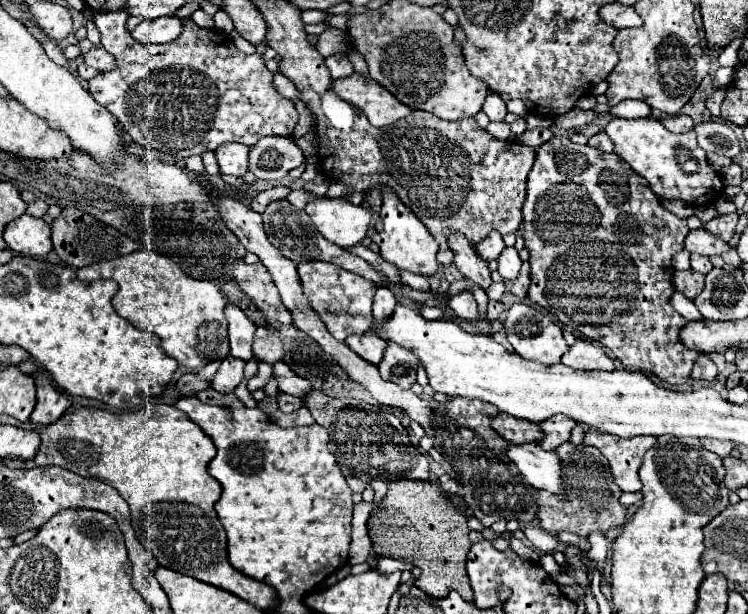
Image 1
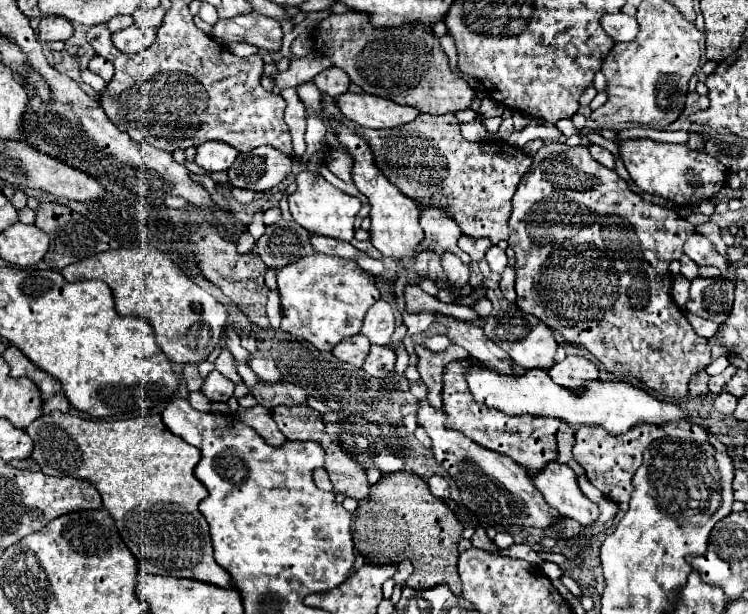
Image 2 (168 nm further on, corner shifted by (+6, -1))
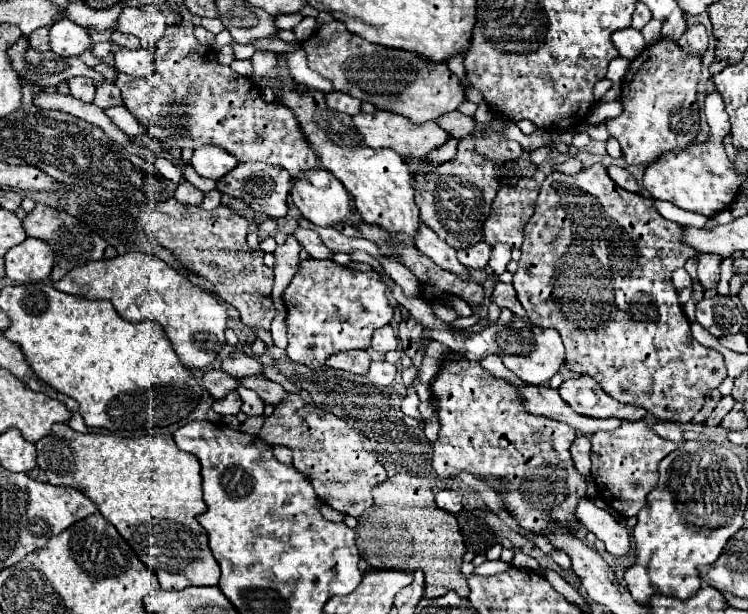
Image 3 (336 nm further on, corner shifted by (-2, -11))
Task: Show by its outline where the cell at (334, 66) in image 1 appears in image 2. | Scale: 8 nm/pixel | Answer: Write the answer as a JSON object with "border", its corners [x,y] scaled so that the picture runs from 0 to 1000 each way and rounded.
{"border":[[[443,109],[443,112],[437,112],[437,116],[429,116],[429,119],[418,129],[418,135],[426,142],[426,148],[432,148],[432,151],[437,151],[437,155],[443,155],[443,158],[451,158],[451,155],[456,155],[456,151],[464,148],[469,129],[464,125],[464,119],[459,119],[459,112]]]}

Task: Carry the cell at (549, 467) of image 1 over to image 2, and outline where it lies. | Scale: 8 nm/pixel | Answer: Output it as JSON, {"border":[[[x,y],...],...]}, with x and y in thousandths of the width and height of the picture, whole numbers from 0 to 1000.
{"border":[[[737,751],[721,770],[707,777],[721,803],[726,803],[726,813],[753,842],[769,845],[777,855],[787,855],[801,842],[798,822],[774,800],[771,774],[761,757]]]}

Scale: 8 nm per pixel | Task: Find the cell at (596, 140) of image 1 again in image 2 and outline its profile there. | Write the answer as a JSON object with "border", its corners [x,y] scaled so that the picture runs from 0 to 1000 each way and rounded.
{"border":[[[790,233],[790,236],[787,236],[787,249],[793,252],[793,259],[798,259],[801,265],[806,265],[809,272],[814,272],[814,275],[822,272],[822,256],[820,256],[809,239]]]}

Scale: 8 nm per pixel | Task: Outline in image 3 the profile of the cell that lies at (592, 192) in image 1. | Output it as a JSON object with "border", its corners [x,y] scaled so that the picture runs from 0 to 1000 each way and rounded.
{"border":[[[790,269],[787,275],[779,275],[769,285],[753,285],[753,282],[734,282],[723,301],[723,314],[718,324],[718,340],[715,350],[707,357],[705,370],[702,370],[702,393],[697,402],[697,422],[694,422],[694,438],[686,445],[686,467],[691,474],[691,487],[694,493],[702,500],[705,516],[710,520],[713,529],[718,533],[737,533],[745,536],[747,546],[753,549],[755,568],[758,568],[758,581],[755,581],[755,594],[761,604],[771,607],[771,611],[787,611],[793,614],[811,643],[817,643],[820,650],[830,653],[830,656],[852,656],[857,663],[862,663],[865,669],[870,669],[878,682],[886,686],[902,686],[902,689],[921,689],[932,669],[937,669],[937,663],[943,660],[943,647],[959,634],[967,617],[972,614],[972,601],[967,591],[967,581],[953,572],[940,565],[937,559],[932,559],[924,546],[924,533],[921,523],[910,503],[910,493],[905,487],[905,474],[897,461],[897,445],[908,435],[916,432],[918,422],[924,422],[929,415],[929,406],[910,396],[910,366],[886,357],[873,327],[862,324],[857,318],[833,311],[830,305],[822,305],[822,298],[817,295],[817,288],[811,285],[811,275],[806,269]]]}

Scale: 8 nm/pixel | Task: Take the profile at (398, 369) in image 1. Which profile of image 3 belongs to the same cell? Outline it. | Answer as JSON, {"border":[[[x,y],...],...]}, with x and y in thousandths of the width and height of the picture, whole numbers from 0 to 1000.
{"border":[[[499,588],[491,607],[491,617],[501,627],[501,630],[520,630],[531,614],[531,598],[517,591],[517,588]]]}

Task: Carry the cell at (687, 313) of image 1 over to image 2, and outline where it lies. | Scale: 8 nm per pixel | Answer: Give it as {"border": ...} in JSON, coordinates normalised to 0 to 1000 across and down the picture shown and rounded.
{"border":[[[916,507],[916,516],[918,516],[918,523],[924,526],[924,533],[929,536],[932,546],[937,546],[937,549],[943,549],[943,552],[951,552],[951,549],[956,546],[959,526],[945,523],[945,520],[940,520],[940,516],[932,516],[932,513],[921,510],[921,507]]]}

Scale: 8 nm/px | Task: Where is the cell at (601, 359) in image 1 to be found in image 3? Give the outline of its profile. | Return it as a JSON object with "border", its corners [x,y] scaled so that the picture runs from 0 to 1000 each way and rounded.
{"border":[[[766,614],[747,630],[747,643],[761,656],[761,663],[782,679],[811,682],[825,679],[833,686],[854,686],[865,679],[865,669],[846,660],[833,660],[814,647],[795,617]]]}

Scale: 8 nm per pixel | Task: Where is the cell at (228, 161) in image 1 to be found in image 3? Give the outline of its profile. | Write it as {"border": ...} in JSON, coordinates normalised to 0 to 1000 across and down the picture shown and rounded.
{"border":[[[263,239],[258,243],[258,256],[255,256],[255,272],[277,292],[295,292],[298,285],[303,285],[303,279],[309,279],[314,272],[314,265],[320,265],[309,249],[298,246],[295,239]]]}

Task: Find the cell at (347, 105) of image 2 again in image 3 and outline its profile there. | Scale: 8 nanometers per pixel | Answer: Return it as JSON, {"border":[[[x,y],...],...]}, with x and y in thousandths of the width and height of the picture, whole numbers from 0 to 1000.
{"border":[[[501,181],[501,184],[480,184],[472,191],[475,207],[480,210],[480,217],[485,220],[488,233],[499,243],[509,243],[509,239],[520,239],[525,246],[531,246],[539,256],[568,256],[571,249],[576,249],[579,243],[587,243],[590,236],[595,236],[603,223],[598,213],[592,213],[582,197],[571,197],[563,204],[549,200],[547,194],[541,194],[539,187],[525,187],[517,181]]]}

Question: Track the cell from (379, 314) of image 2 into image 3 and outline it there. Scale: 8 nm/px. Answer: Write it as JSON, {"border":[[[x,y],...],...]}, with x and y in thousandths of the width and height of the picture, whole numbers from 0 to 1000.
{"border":[[[515,529],[515,533],[509,533],[507,539],[501,539],[501,542],[499,542],[499,559],[496,559],[496,565],[499,565],[501,572],[507,572],[507,575],[528,572],[528,568],[533,565],[533,559],[531,559],[531,546],[528,546],[525,533],[523,533],[523,529]]]}

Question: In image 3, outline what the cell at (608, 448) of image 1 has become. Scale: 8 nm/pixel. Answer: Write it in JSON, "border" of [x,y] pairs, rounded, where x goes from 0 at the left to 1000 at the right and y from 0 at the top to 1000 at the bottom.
{"border":[[[833,686],[830,699],[817,705],[801,702],[790,708],[790,777],[803,796],[803,806],[828,826],[817,826],[820,832],[844,842],[852,839],[862,826],[862,809],[878,790],[878,757],[886,744],[905,731],[905,721],[884,715],[862,686]]]}

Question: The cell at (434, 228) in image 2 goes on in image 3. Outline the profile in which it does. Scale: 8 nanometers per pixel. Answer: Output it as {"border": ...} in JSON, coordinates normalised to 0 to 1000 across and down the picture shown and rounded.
{"border":[[[619,226],[603,262],[582,272],[582,279],[557,282],[552,288],[555,331],[563,344],[563,360],[606,406],[622,406],[646,393],[646,363],[656,344],[662,311],[670,305],[667,292],[670,279],[635,249],[630,226]]]}

